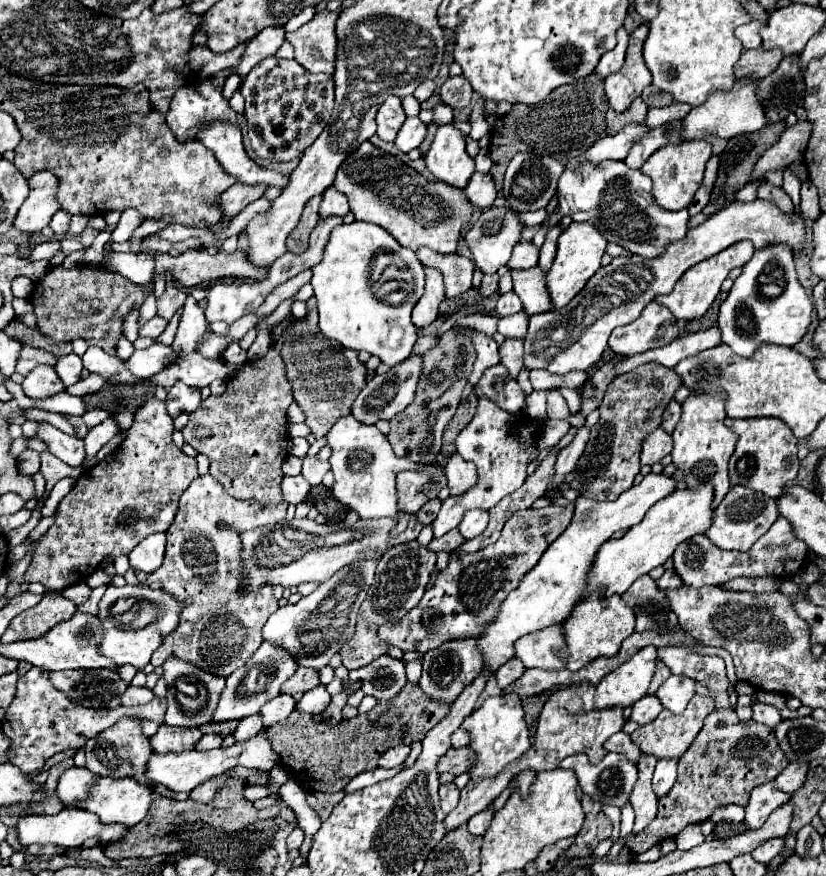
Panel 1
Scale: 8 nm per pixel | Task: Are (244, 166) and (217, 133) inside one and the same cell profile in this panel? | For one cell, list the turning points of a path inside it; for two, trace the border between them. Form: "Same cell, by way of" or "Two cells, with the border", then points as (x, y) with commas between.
Same cell, by way of (218, 146)

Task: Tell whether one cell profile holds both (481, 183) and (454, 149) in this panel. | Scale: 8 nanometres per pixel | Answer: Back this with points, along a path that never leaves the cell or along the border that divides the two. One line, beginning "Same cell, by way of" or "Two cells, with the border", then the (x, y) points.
Two cells, with the border (463, 189), (466, 188), (466, 186), (470, 183), (472, 176), (477, 172)

